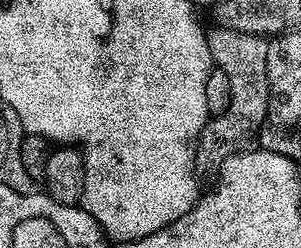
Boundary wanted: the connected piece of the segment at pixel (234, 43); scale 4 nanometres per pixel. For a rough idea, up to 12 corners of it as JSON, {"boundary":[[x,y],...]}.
{"boundary":[[216,28],[226,112],[196,141],[196,172],[219,171],[257,141],[268,111],[268,42]]}

